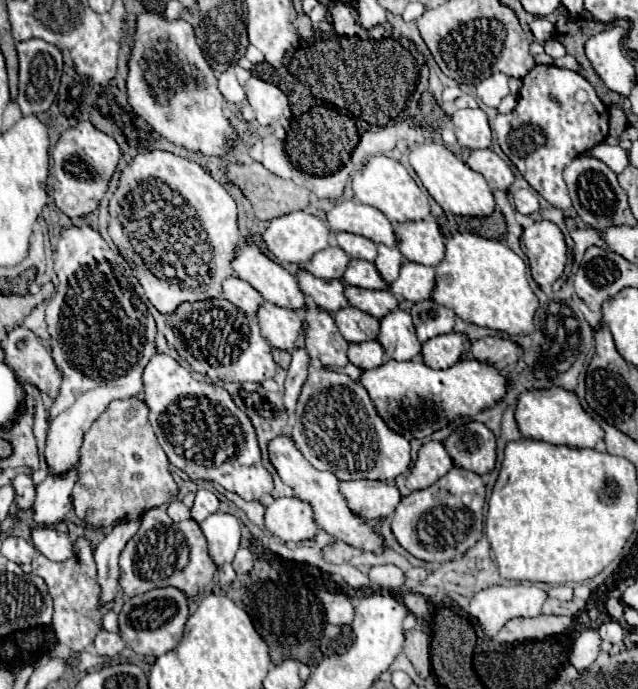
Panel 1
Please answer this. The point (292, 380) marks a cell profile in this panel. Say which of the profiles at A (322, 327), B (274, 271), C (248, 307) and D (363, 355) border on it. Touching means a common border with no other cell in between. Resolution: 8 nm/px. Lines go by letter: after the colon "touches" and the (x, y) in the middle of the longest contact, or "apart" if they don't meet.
A: touches (307, 353)
B: apart
C: apart
D: apart

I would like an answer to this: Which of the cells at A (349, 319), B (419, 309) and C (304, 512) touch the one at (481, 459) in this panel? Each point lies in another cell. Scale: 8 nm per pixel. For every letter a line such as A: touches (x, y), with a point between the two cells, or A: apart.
A: apart
B: apart
C: apart

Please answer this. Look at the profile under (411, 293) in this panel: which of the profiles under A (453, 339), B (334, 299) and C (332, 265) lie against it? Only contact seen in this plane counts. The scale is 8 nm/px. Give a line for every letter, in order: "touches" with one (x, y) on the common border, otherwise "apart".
A: apart
B: apart
C: apart

